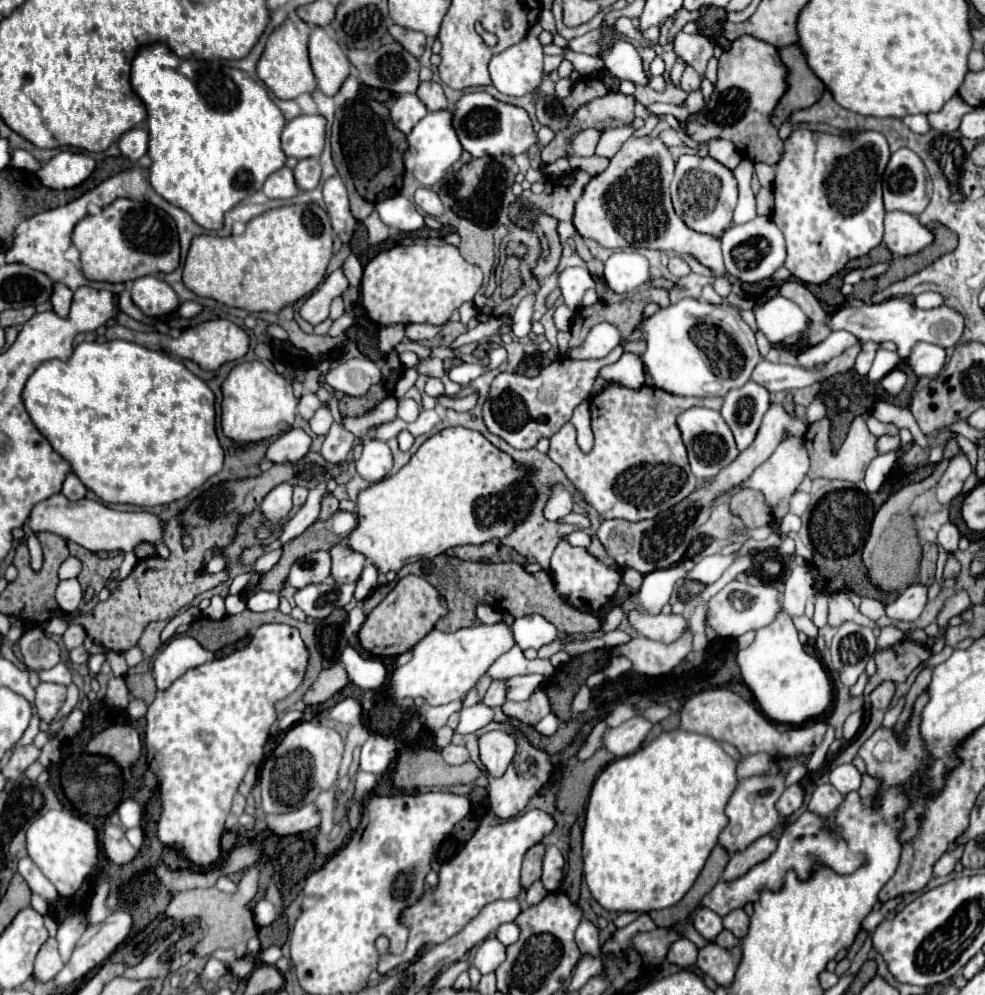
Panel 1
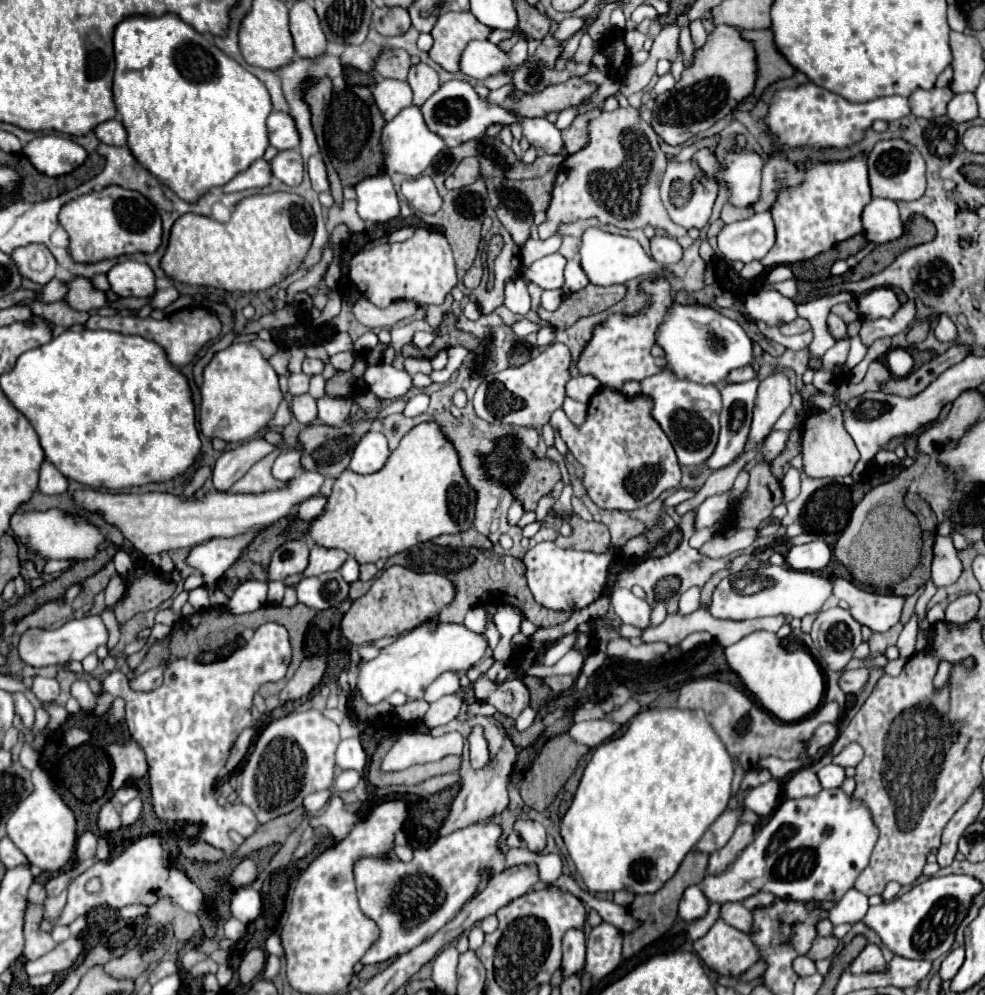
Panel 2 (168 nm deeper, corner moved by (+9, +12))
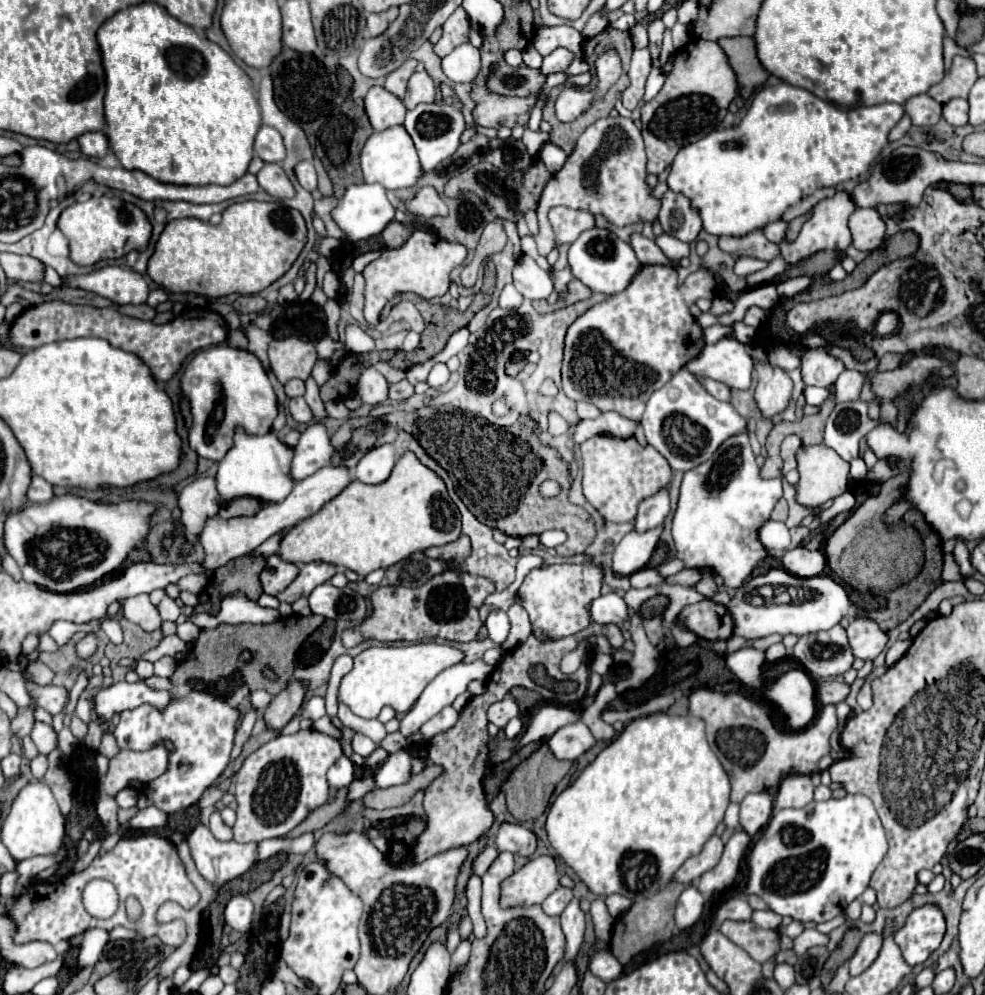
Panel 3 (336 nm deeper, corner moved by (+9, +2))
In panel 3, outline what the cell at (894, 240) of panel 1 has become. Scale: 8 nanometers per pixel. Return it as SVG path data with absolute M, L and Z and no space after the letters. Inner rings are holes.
M856 208L850 216L852 246L864 252L880 248L886 240L886 222L876 208Z

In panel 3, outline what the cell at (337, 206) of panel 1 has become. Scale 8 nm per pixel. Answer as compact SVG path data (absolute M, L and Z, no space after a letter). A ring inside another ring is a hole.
M300 162L296 166L296 178L302 184L302 188L306 188L310 192L314 192L318 188L318 176L316 176L312 162Z

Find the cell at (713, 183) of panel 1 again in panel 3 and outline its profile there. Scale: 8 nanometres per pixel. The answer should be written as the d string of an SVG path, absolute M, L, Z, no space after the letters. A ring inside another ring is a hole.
M666 190L662 196L662 208L658 216L666 234L676 236L682 242L694 242L702 230L702 218L684 194Z

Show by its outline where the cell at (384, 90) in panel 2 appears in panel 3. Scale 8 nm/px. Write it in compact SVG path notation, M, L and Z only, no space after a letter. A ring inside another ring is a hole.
M382 86L370 88L370 92L364 98L364 104L366 104L366 114L372 122L372 128L376 132L404 122L404 116L406 116L404 102Z

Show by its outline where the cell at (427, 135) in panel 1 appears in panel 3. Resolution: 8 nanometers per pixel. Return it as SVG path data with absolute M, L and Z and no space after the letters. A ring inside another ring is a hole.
M392 126L382 132L374 132L366 140L366 146L362 148L360 164L362 164L362 172L364 172L364 182L378 182L386 190L410 188L424 174L420 158L418 158L418 150L404 126Z

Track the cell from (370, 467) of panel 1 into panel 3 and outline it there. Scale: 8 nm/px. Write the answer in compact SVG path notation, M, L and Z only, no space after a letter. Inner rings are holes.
M384 444L378 446L374 450L370 450L356 466L354 470L354 478L364 482L364 484L380 484L384 482L392 468L394 468L394 446L392 444Z

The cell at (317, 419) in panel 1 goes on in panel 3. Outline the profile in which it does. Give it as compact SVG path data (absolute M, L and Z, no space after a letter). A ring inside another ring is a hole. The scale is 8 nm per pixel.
M292 398L288 400L288 410L292 414L292 418L298 422L298 424L310 424L312 422L312 410L306 406L306 400L304 398Z

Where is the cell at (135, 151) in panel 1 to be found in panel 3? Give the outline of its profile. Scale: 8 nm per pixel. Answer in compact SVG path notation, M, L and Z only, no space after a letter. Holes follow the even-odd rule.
M86 132L78 138L78 142L82 152L94 158L104 158L110 150L110 140L104 132Z

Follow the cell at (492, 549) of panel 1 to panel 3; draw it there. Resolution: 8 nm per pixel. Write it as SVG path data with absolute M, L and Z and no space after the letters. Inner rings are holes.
M464 534L450 542L450 544L444 544L444 546L436 546L436 548L428 548L424 554L430 556L430 558L440 558L440 560L466 560L472 552L472 544L470 544L470 538L466 538Z

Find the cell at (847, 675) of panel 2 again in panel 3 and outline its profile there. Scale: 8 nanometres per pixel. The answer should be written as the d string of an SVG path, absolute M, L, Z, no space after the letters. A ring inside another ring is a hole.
M830 680L826 684L818 684L818 700L822 704L838 704L838 702L846 700L848 694L850 694L850 684L846 684L846 682Z

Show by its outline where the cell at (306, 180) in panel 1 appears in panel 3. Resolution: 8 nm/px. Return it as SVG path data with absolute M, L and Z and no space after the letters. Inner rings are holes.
M264 164L264 168L256 174L256 178L258 178L258 184L274 198L284 200L284 198L296 196L294 184L288 180L288 176L280 164Z

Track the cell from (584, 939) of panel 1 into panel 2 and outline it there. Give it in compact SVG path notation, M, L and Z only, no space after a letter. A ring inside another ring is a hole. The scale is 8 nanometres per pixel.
M568 930L562 940L562 978L568 978L572 974L580 974L584 968L584 956L586 956L586 938L582 930Z

